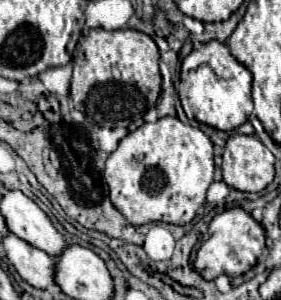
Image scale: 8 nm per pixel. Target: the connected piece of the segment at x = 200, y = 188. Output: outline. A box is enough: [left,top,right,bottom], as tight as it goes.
[104,117,214,227]

